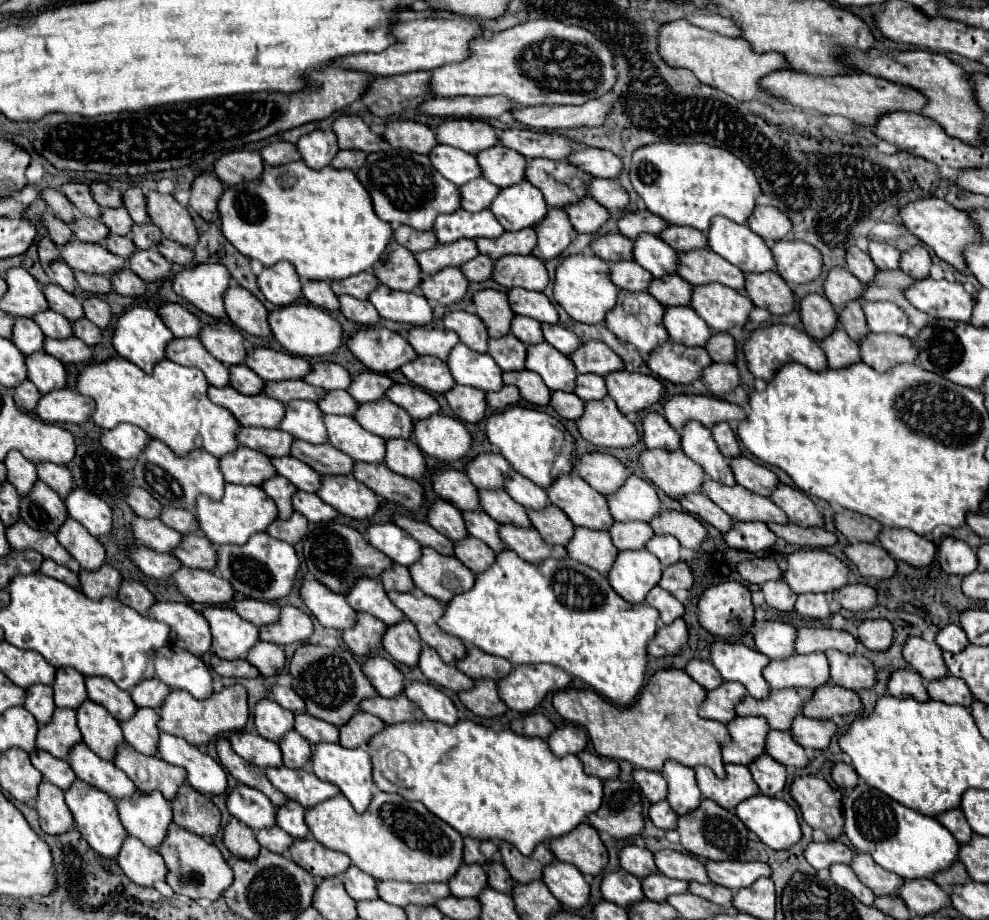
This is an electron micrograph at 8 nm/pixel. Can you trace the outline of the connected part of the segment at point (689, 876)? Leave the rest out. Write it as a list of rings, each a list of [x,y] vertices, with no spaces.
[[[658,850],[658,852],[654,852],[654,862],[656,862],[656,868],[668,878],[678,878],[678,880],[686,880],[686,882],[696,880],[700,884],[708,882],[704,864],[698,862],[690,854],[676,852],[676,850]]]

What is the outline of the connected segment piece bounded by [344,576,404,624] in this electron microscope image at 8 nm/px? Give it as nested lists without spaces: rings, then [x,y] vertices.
[[[358,578],[344,598],[356,612],[368,612],[380,618],[384,624],[398,624],[404,620],[404,614],[388,600],[378,578]]]

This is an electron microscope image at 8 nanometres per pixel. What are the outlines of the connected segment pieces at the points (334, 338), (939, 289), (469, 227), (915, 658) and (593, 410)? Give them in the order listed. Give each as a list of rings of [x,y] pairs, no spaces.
[[[290,304],[280,306],[268,314],[268,324],[274,338],[296,356],[326,356],[334,352],[342,344],[342,328],[340,324],[324,310],[312,304]]]
[[[946,278],[914,280],[914,284],[904,290],[904,296],[912,306],[932,318],[948,318],[962,322],[968,322],[972,318],[972,296],[964,290],[962,284],[948,282]]]
[[[462,208],[454,210],[452,214],[440,214],[434,220],[432,230],[440,244],[456,242],[458,238],[496,238],[504,232],[504,228],[500,228],[500,222],[492,218],[490,210],[480,210],[472,214]]]
[[[908,638],[902,648],[904,660],[924,678],[924,680],[936,680],[946,676],[946,664],[942,658],[942,650],[936,642],[926,642],[922,638]]]
[[[610,396],[584,402],[584,414],[576,420],[584,440],[598,448],[628,448],[638,442],[634,424],[616,408]]]

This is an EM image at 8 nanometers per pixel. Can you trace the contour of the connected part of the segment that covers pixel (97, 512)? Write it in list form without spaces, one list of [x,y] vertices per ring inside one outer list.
[[[74,486],[64,498],[68,514],[78,520],[92,536],[108,534],[112,528],[112,512],[104,500],[84,488]]]

